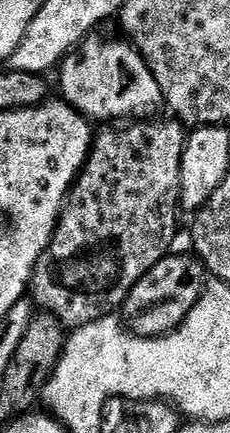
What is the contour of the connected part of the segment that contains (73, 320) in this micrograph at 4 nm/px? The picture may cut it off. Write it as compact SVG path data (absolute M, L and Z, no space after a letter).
M150 117L145 121L130 121L123 126L127 126L123 131L102 131L99 135L97 132L93 136L90 156L86 158L86 164L82 167L78 178L75 179L73 187L70 188L70 193L66 197L66 205L62 208L62 215L58 219L58 227L54 231L52 241L47 245L46 252L40 257L38 266L34 268L34 278L32 280L33 302L43 312L58 318L63 327L67 329L77 329L113 316L121 308L122 302L128 297L128 293L132 293L136 281L140 281L140 277L144 277L144 273L148 273L148 269L152 269L152 265L156 265L163 257L171 254L173 247L170 246L173 245L174 234L178 231L178 211L180 212L182 202L180 169L182 168L182 154L186 148L188 131L183 124L173 117L165 117L166 119L154 118L158 117Z

